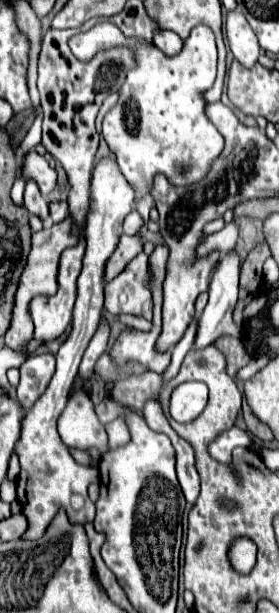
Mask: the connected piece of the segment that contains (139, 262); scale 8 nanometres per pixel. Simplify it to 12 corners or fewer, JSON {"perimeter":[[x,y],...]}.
{"perimeter":[[147,254],[105,284],[105,310],[151,320]]}

